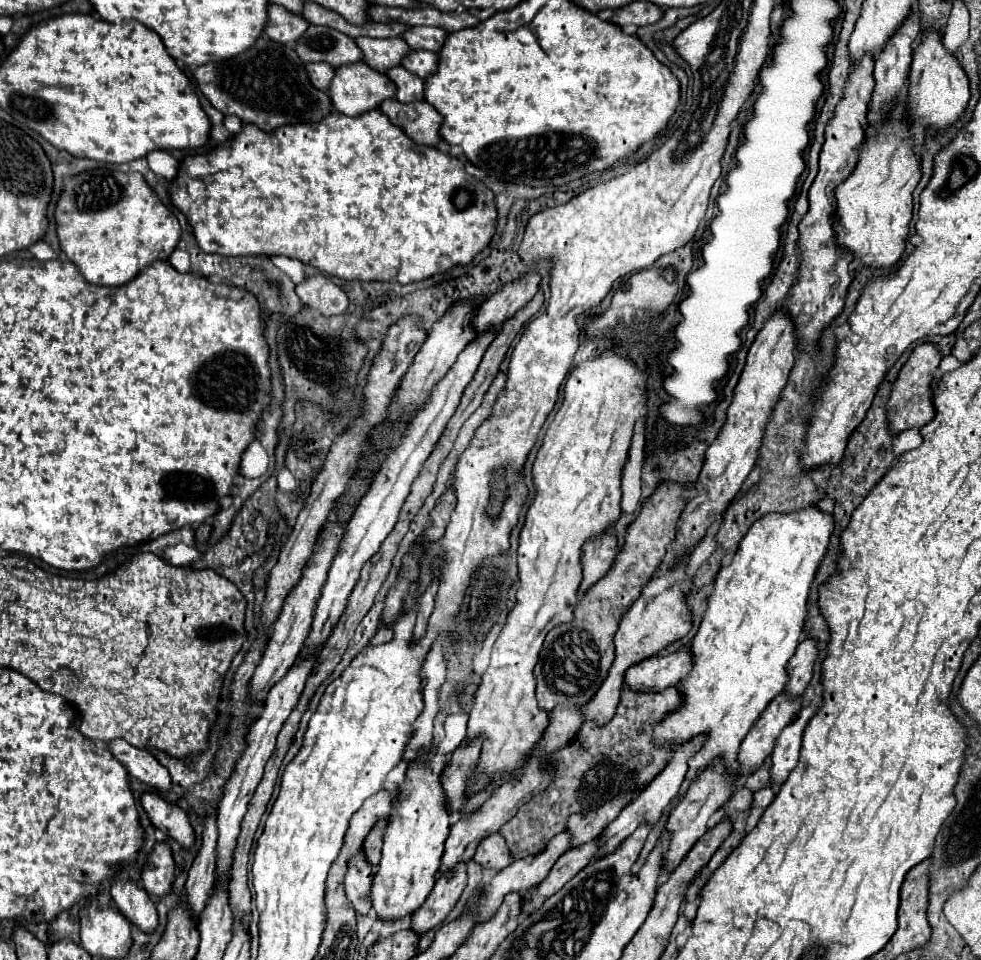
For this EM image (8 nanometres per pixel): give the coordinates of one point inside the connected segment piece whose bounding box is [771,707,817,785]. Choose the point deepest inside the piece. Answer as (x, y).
(784, 757)

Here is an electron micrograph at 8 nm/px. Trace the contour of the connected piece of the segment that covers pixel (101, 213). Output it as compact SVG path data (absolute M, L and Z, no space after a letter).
M107 167L83 171L77 177L71 177L67 183L63 183L61 195L55 205L55 227L61 251L69 257L69 261L77 265L85 281L103 287L125 285L149 263L157 259L165 261L181 239L181 227L177 217L157 199L157 195L145 183L143 175L123 173Z

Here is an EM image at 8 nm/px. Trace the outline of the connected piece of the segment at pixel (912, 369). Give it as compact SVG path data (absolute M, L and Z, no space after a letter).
M923 343L911 351L907 363L901 367L887 403L887 423L891 425L893 435L907 429L923 427L933 419L935 409L933 409L933 393L931 393L931 387L933 387L931 371L939 367L939 361L941 361L941 353L937 351L937 347L933 343Z

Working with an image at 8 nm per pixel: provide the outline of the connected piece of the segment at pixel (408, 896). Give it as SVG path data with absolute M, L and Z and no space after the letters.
M419 747L419 751L423 753L417 753L415 759L407 761L405 781L399 783L395 793L393 809L383 833L383 857L373 877L371 903L375 913L383 919L399 919L421 907L435 885L443 843L449 837L447 797L441 787L447 755L423 747Z

